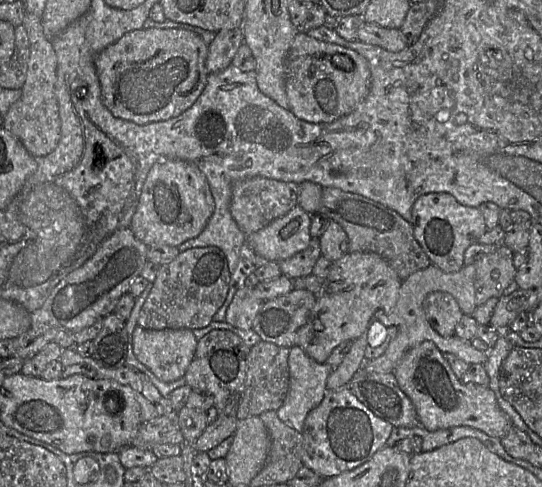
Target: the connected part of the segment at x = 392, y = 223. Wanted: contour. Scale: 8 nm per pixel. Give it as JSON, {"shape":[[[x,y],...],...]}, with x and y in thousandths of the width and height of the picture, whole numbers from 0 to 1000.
{"shape":[[[596,384],[585,439],[620,454],[644,489],[644,515],[692,517],[716,536],[745,577],[760,561],[788,550],[797,538],[762,483],[762,462],[734,435],[659,396],[620,384]]]}

